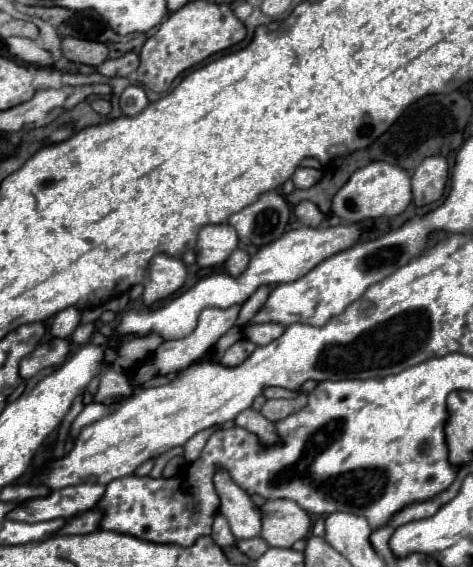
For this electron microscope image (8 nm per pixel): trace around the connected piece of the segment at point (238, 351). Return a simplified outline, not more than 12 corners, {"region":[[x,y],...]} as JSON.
{"region":[[240,339],[224,353],[222,363],[236,367],[254,349],[254,343]]}

